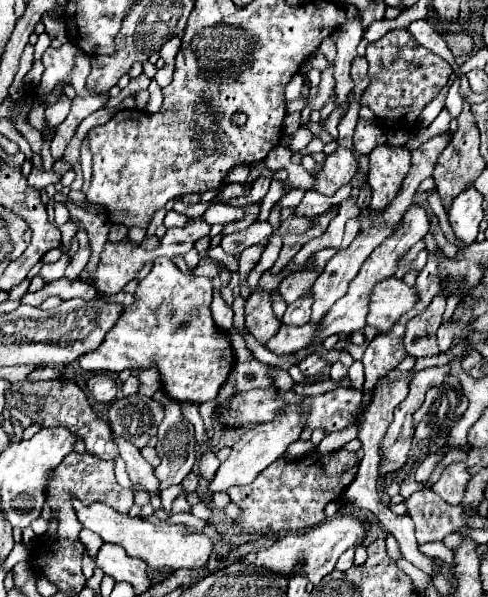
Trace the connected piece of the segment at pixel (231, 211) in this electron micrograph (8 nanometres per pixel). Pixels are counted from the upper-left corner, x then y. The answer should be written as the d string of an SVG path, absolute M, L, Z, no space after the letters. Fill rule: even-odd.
M215 204L209 206L209 210L201 216L209 224L229 224L245 218L245 208L243 206L229 206L229 204Z

